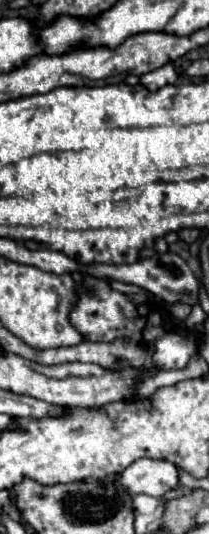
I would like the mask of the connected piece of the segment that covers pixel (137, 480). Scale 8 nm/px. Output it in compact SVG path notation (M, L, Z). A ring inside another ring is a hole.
M141 458L119 474L119 482L131 494L149 494L161 498L165 492L179 486L179 470L169 460Z

